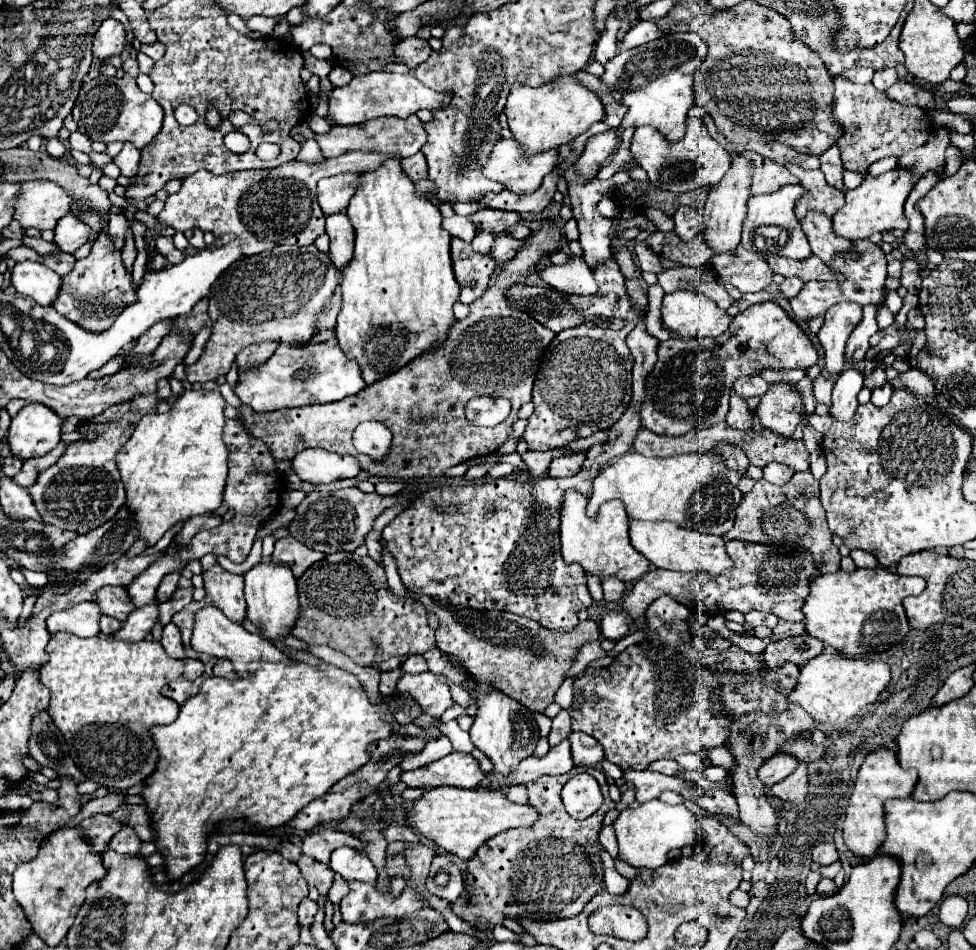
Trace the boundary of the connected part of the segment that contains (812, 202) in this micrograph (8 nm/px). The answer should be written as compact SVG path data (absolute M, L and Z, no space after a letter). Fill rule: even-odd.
M788 165L788 169L800 179L800 185L808 191L796 203L796 217L800 221L812 209L824 213L826 217L832 217L832 213L836 213L844 205L844 191L828 185L820 171L802 171L798 165Z

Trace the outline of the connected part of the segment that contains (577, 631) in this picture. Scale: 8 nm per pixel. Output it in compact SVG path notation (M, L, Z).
M434 601L432 613L440 623L436 629L436 647L440 651L456 655L476 683L494 681L510 697L516 697L538 713L544 713L554 701L580 647L600 637L600 629L592 619L580 621L568 633L556 633L534 619L508 611L476 611L464 605Z

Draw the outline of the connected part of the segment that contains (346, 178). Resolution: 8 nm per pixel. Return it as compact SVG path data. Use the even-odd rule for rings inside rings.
M340 173L318 181L318 203L326 215L340 213L348 207L356 191L356 173Z

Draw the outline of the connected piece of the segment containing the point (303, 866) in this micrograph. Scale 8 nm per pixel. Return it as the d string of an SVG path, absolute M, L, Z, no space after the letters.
M302 855L296 861L296 865L300 867L300 871L302 871L304 879L308 881L308 885L314 885L320 893L328 893L328 889L332 885L332 877L334 877L332 869L324 867L322 863L318 863L318 861L314 861L314 859L306 857L306 855Z

